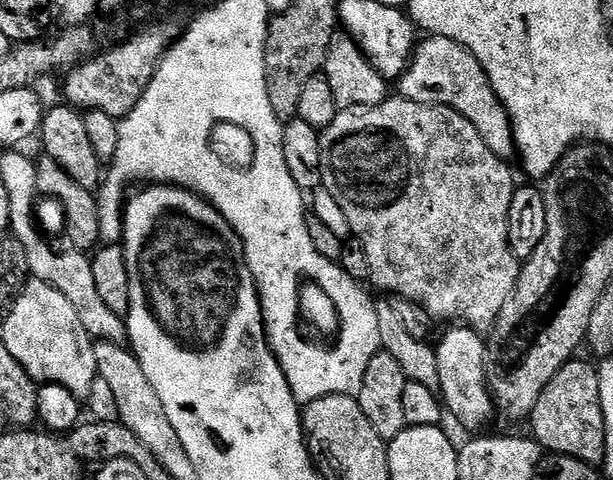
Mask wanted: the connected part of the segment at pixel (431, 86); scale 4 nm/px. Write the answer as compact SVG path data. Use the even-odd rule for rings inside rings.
M428 36L425 39L413 50L408 71L398 79L399 97L414 100L418 104L448 106L451 110L457 110L466 116L466 120L470 120L470 124L474 124L474 128L478 128L490 152L502 159L511 159L514 154L512 121L502 100L498 100L482 64L478 64L476 57L454 40L439 36Z

